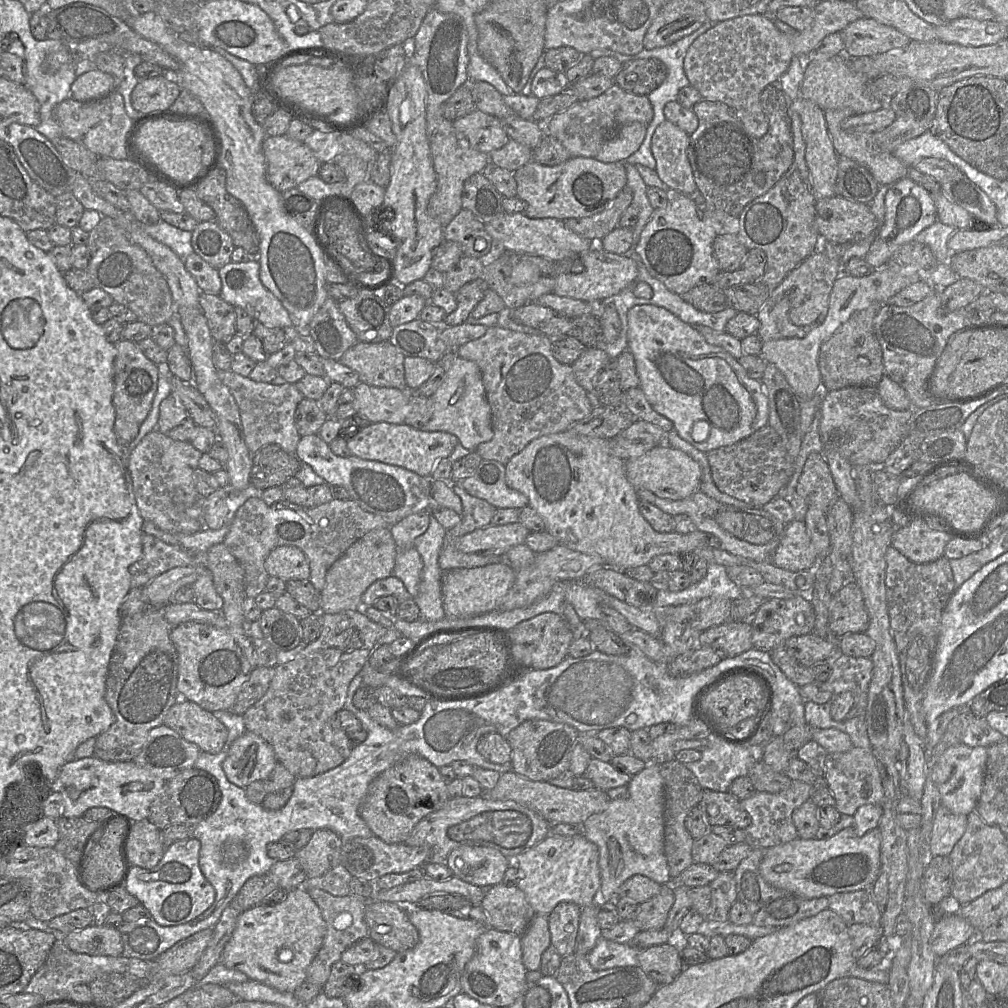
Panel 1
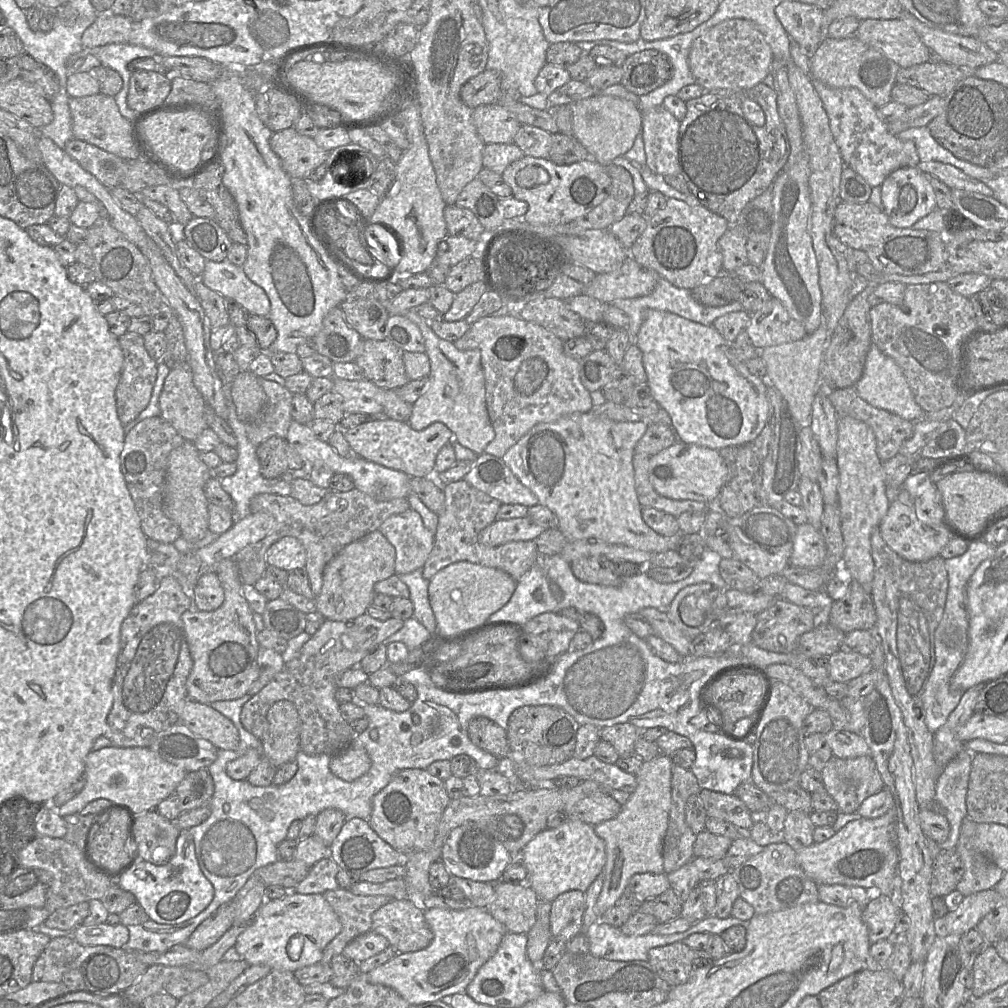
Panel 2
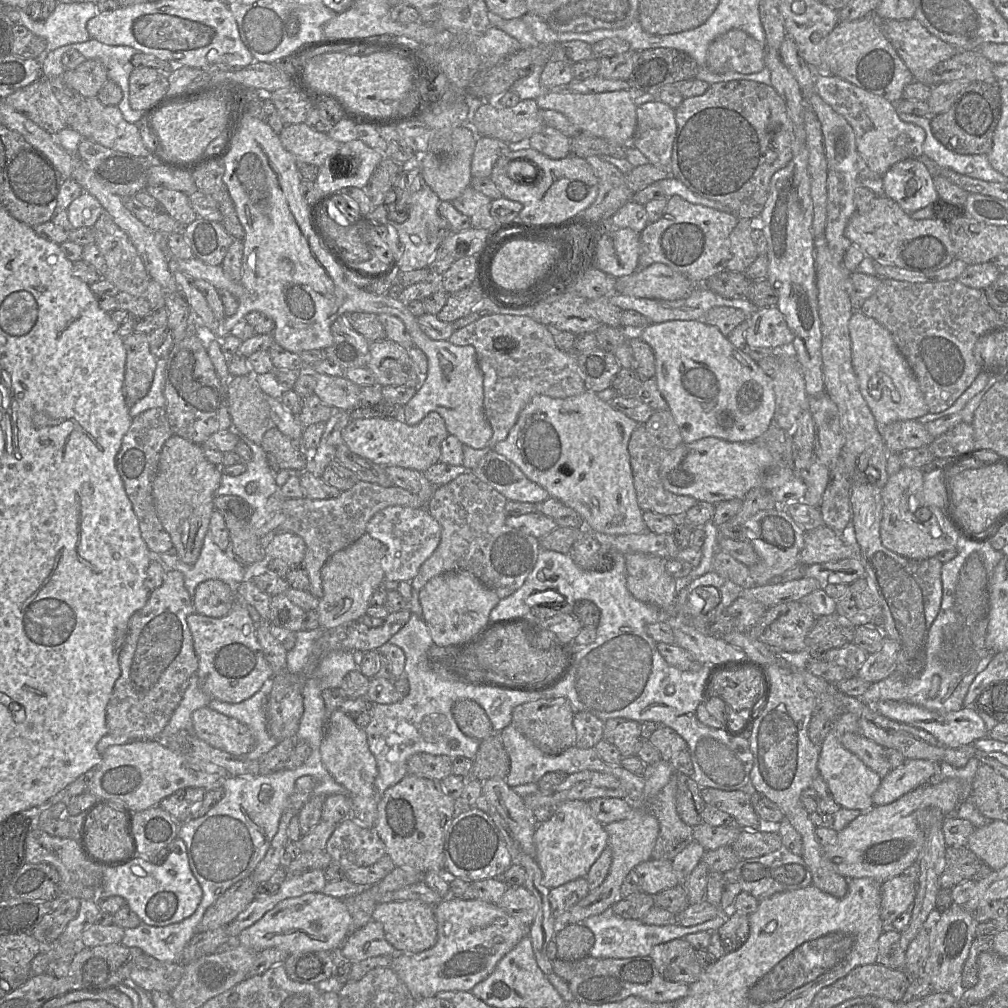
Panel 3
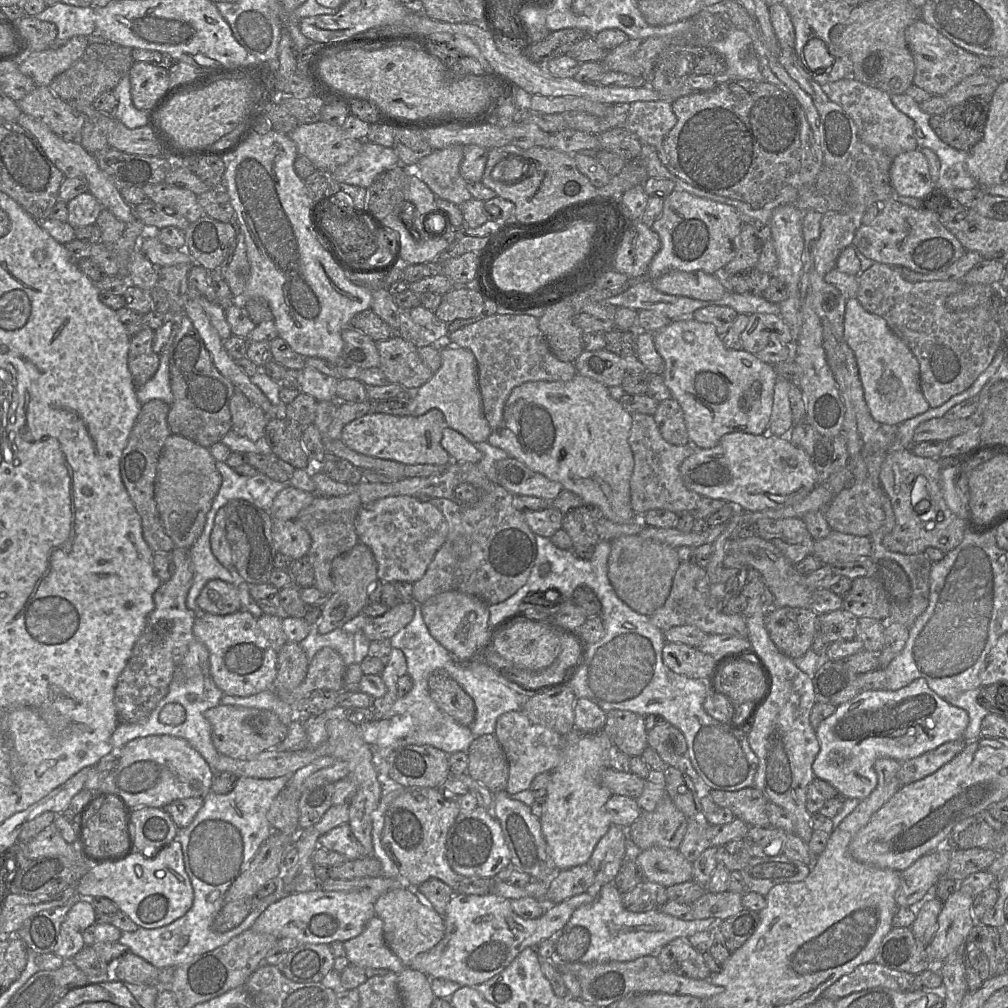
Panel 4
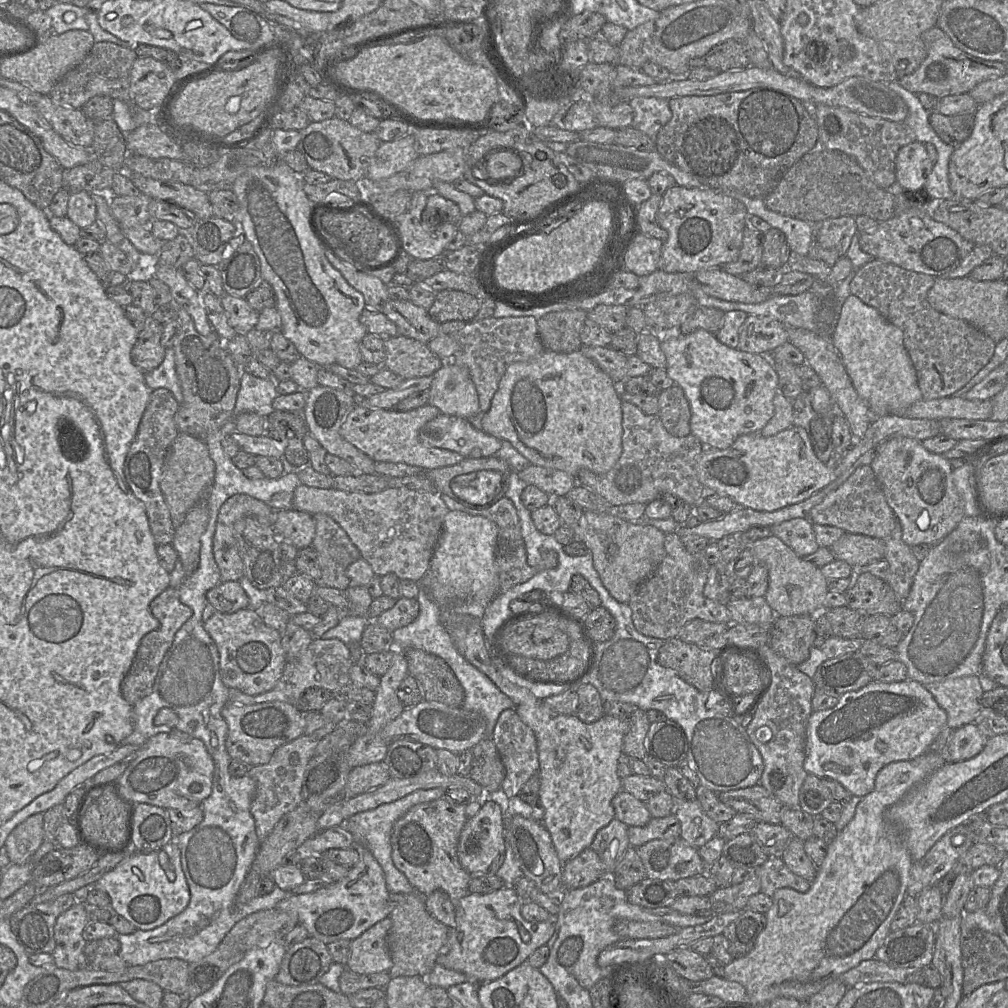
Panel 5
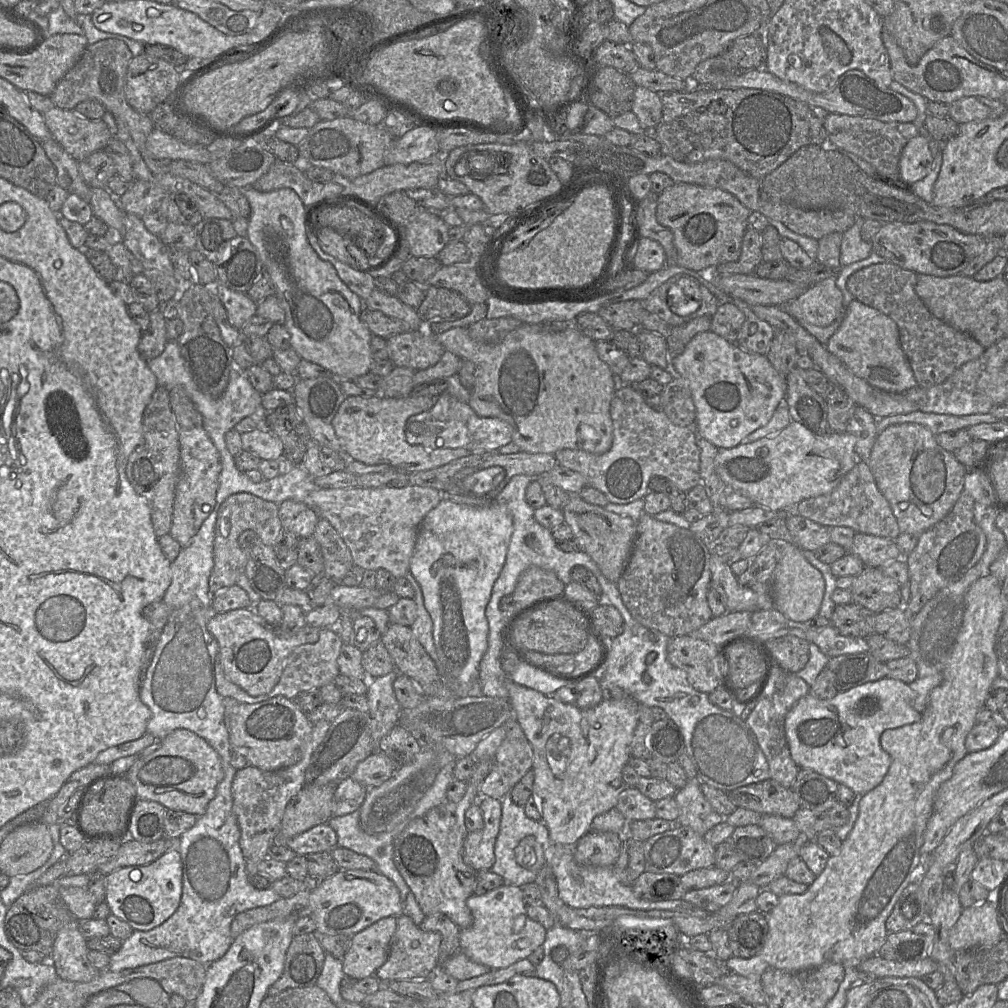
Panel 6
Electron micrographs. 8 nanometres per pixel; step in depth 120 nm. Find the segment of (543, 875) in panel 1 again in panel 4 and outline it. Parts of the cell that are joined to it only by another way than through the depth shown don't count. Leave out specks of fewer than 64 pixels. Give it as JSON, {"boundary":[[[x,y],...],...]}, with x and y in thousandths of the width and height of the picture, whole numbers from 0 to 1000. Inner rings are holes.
{"boundary":[[[568,723],[561,730],[554,759],[547,765],[536,817],[545,848],[553,863],[583,856],[594,833],[607,818],[600,798],[606,785],[596,778],[596,767],[604,761],[604,745],[608,739],[602,727],[584,729]]]}

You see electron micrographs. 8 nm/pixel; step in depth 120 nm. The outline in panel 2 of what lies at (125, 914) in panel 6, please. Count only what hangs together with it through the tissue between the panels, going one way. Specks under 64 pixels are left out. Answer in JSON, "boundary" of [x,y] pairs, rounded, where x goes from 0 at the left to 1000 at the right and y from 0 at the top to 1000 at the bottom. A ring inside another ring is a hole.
{"boundary":[[[187,824],[179,825],[174,847],[164,858],[155,859],[138,850],[114,877],[130,885],[148,912],[158,917],[174,918],[186,914],[205,901],[212,890],[212,880],[198,862],[192,834]]]}

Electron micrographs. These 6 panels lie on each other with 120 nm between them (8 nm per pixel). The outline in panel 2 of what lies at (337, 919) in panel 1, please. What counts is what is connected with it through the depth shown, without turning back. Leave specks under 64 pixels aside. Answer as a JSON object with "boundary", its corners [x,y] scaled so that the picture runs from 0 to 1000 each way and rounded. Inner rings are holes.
{"boundary":[[[339,881],[323,884],[319,888],[339,918],[337,926],[327,934],[320,944],[318,954],[326,957],[329,950],[337,947],[344,937],[368,923],[371,905],[391,892],[381,888],[353,888],[346,882]]]}

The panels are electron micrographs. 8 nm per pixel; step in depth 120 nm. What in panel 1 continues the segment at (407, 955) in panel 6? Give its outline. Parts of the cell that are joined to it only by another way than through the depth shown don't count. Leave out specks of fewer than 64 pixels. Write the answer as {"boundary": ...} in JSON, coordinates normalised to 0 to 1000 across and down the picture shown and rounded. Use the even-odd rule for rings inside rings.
{"boundary":[[[365,894],[362,903],[365,930],[374,938],[400,944],[416,935],[416,926],[397,897]]]}

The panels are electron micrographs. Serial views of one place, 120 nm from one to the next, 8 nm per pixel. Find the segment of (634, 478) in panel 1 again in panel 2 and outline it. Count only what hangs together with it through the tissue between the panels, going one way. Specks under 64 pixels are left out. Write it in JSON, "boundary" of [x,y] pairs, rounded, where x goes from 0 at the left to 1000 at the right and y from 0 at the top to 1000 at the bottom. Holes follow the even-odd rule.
{"boundary":[[[672,437],[665,443],[644,453],[644,475],[649,485],[658,493],[668,496],[687,496],[700,500],[712,494],[723,474],[723,465],[709,445]]]}

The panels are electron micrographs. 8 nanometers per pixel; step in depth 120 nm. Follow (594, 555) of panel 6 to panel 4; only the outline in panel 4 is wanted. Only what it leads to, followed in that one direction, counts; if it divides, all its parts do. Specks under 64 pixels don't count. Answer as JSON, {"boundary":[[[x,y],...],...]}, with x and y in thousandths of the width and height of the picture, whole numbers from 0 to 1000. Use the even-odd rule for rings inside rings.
{"boundary":[[[633,530],[619,531],[606,537],[603,573],[613,592],[629,606],[645,611],[664,591],[674,563],[671,544]]]}

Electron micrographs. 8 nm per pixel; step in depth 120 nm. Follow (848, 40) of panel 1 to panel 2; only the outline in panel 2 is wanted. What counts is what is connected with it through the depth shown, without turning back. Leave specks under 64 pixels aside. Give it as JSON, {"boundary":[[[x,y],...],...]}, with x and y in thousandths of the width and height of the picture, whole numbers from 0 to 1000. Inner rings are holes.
{"boundary":[[[894,19],[855,20],[847,36],[893,67],[902,67],[927,58],[911,34]]]}

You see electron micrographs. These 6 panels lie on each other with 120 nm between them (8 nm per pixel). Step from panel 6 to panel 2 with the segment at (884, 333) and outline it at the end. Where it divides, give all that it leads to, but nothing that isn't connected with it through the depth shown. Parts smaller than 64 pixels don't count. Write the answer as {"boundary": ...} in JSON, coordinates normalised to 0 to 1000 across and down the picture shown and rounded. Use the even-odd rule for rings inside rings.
{"boundary":[[[866,340],[860,350],[855,373],[847,384],[850,391],[868,405],[879,407],[904,419],[909,419],[917,413],[917,407],[908,398],[893,364]]]}

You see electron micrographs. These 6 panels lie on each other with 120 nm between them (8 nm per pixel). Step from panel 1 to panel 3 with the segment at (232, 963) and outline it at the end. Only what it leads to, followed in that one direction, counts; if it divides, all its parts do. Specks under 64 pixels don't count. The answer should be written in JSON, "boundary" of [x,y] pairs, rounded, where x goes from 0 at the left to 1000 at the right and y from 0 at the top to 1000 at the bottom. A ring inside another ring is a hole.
{"boundary":[[[318,885],[304,886],[277,895],[258,913],[242,922],[235,930],[237,938],[258,944],[266,940],[283,943],[286,947],[306,943],[327,943],[338,940],[348,927],[349,911],[340,892]]]}

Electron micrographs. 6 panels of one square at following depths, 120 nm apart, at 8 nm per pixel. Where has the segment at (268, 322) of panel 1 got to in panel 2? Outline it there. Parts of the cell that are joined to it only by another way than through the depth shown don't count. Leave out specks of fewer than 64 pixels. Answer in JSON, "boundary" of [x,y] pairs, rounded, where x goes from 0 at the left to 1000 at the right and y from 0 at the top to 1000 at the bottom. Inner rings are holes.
{"boundary":[[[225,257],[220,260],[204,258],[197,278],[222,296],[235,299],[247,313],[265,314],[268,310],[268,298],[263,289],[243,273],[240,265]]]}

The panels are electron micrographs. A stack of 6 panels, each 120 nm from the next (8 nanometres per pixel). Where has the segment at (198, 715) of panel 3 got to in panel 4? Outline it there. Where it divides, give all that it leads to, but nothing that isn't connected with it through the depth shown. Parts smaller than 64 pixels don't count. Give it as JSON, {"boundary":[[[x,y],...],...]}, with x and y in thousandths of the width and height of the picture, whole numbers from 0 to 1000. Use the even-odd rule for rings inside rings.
{"boundary":[[[217,698],[202,706],[209,719],[214,744],[232,753],[248,753],[263,744],[275,741],[285,730],[286,721],[270,705]]]}

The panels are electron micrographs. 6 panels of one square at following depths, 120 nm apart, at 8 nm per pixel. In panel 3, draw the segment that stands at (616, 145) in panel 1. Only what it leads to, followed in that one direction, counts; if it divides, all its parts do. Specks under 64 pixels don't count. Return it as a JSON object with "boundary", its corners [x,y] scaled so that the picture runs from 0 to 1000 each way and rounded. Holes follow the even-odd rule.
{"boundary":[[[561,86],[556,89],[542,89],[532,98],[532,103],[536,109],[550,109],[558,112],[575,132],[599,137],[616,145],[626,143],[632,121],[632,105],[626,88],[576,93],[564,91]]]}

